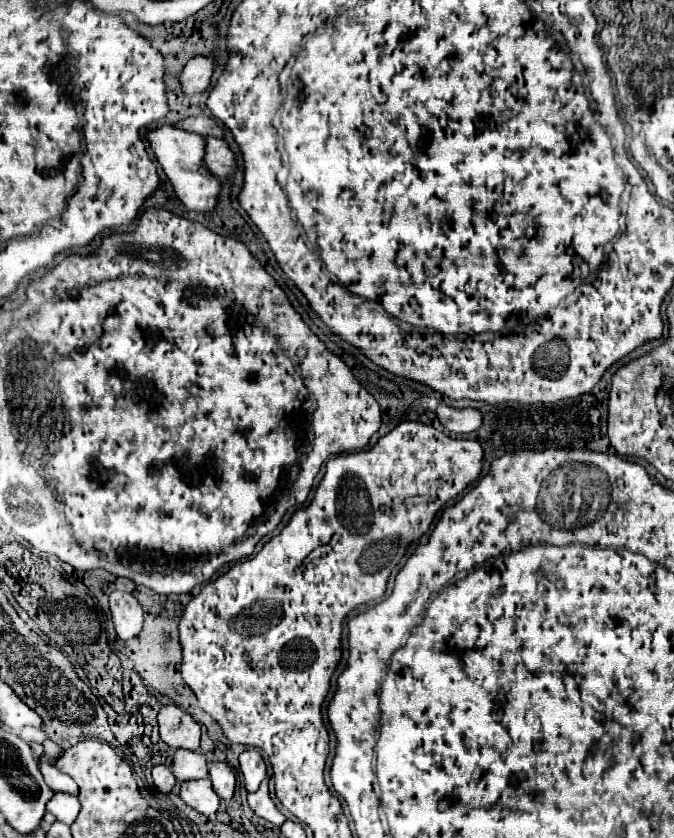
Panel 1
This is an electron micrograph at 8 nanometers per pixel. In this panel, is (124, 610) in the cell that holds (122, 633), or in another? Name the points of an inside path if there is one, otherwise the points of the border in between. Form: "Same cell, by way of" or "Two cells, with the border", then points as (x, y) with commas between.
Same cell, by way of (131, 621)

